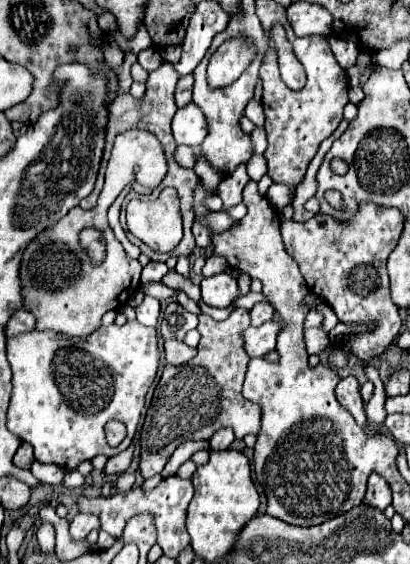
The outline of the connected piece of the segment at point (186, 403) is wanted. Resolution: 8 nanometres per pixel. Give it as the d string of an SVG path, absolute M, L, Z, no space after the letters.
M235 309L225 321L213 321L207 315L197 315L201 333L199 353L181 367L165 365L163 375L155 387L153 401L147 409L145 423L141 427L141 461L139 471L143 479L151 479L161 473L175 447L187 439L209 439L215 429L233 427L235 437L247 433L257 435L261 429L261 407L247 401L241 395L249 355L241 347L241 329L249 327L249 311Z

